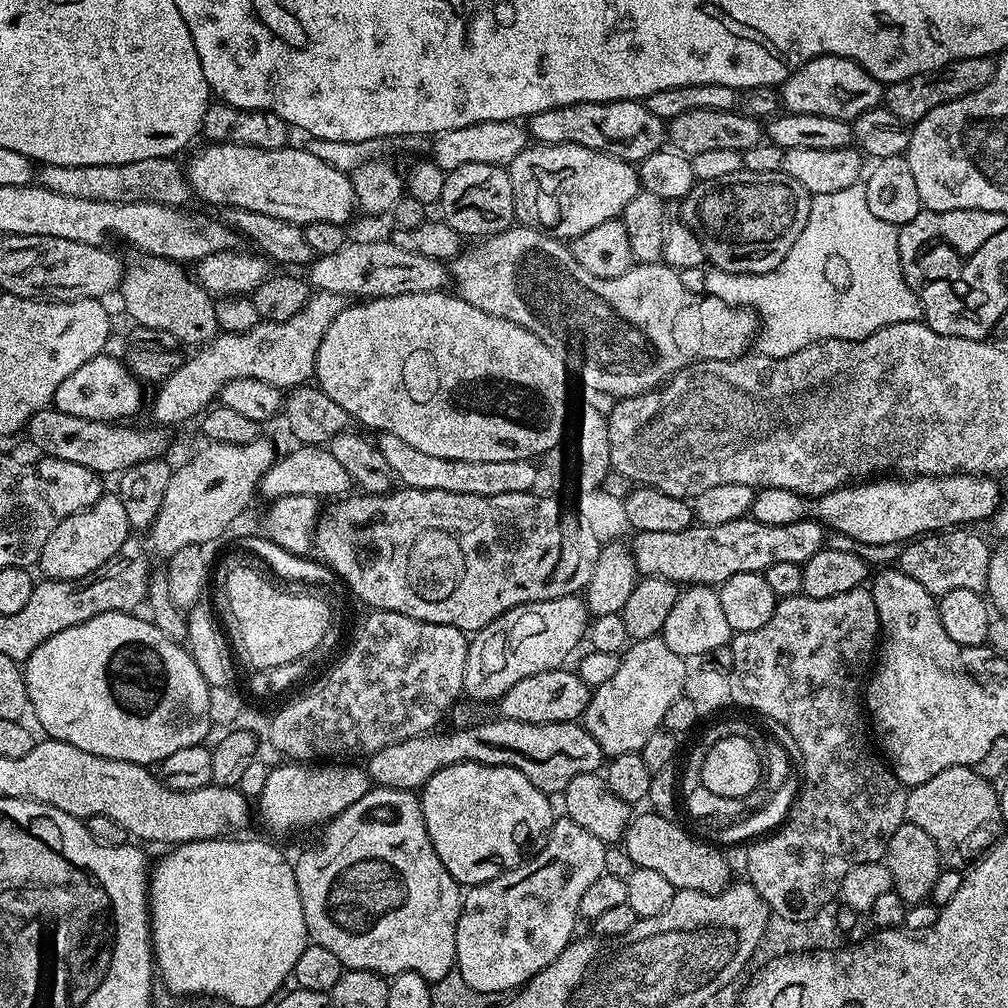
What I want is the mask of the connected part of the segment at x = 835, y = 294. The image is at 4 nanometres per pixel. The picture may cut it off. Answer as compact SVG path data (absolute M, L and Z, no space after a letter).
M863 183L834 194L812 196L806 230L802 230L798 242L794 242L790 254L786 254L777 268L762 274L738 274L712 268L704 273L704 292L755 313L760 325L754 348L759 355L770 358L786 358L820 340L865 340L887 324L920 320L922 316L920 300L904 281L900 269L897 225L882 222L882 218L877 218L870 206L866 206Z

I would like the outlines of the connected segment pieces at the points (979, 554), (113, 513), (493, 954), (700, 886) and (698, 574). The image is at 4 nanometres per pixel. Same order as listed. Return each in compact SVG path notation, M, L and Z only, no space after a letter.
M957 526L951 530L930 532L907 541L900 549L900 571L914 578L918 586L922 586L937 598L950 594L950 590L987 593L992 548L978 533L968 531L972 530Z
M102 494L85 512L70 514L70 518L54 526L54 534L50 534L46 546L42 546L39 575L45 580L86 578L86 574L98 570L102 562L110 562L110 558L118 556L129 538L130 527L122 502L116 494Z
M560 818L553 823L552 831L539 852L528 857L517 868L498 874L484 884L473 884L463 893L460 917L456 927L456 966L468 986L476 991L496 994L512 994L524 987L574 939L572 931L580 916L582 894L594 882L594 878L604 875L606 845L590 830L582 830L573 820Z
M645 810L641 816L640 813L633 815L624 832L624 852L630 854L638 868L655 870L657 874L664 875L678 890L689 888L699 892L720 892L727 888L733 879L732 868L728 865L727 858L719 852L721 849L715 843L703 844L702 841L695 840L676 823L675 819L667 820L651 810Z
M745 518L721 524L697 523L679 531L641 532L634 543L636 568L641 577L657 576L684 586L719 586L734 578L734 574L763 574L774 562L803 565L816 551L825 547L824 532L825 525L815 518L789 524L763 524Z

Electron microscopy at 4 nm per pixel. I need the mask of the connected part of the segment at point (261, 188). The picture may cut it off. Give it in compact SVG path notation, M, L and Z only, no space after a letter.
M237 144L203 145L192 157L186 160L186 175L189 189L200 200L208 204L217 204L220 208L231 210L245 208L258 214L271 214L273 218L289 220L292 224L306 225L310 222L334 222L347 225L352 211L357 211L356 191L352 188L349 173L339 172L334 166L327 165L320 158L308 152L307 148L278 150L258 150L254 146L238 146Z

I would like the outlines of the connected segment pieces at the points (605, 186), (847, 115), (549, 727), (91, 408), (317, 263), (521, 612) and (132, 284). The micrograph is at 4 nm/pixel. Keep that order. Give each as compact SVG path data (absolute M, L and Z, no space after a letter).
M537 143L524 148L522 154L507 165L507 169L510 186L514 186L516 220L521 225L539 228L561 242L570 242L578 234L586 234L586 230L599 226L601 222L617 219L623 213L626 202L630 202L630 198L642 190L637 169L629 161L577 144Z
M819 56L806 62L779 85L781 105L798 114L822 114L826 118L852 121L883 101L883 83L852 59L841 56Z
M503 718L495 719L488 720L485 724L472 724L469 728L456 728L453 732L433 730L423 736L415 736L409 740L398 742L394 746L386 746L375 752L374 755L367 757L366 771L369 781L382 788L419 790L423 788L430 777L438 774L438 770L442 770L446 766L461 764L462 762L478 762L479 764L493 764L494 766L510 766L514 770L526 774L526 778L530 778L530 782L534 782L534 786L538 786L538 790L549 794L555 794L555 792L560 794L578 774L596 772L599 769L599 764L601 763L601 767L605 763L604 751L584 729L583 723L567 720L566 722L550 722L549 724L531 724L530 722L518 722Z
M101 354L90 362L86 362L86 366L78 366L78 370L74 370L74 374L70 374L70 378L66 378L66 382L62 382L62 386L58 386L54 401L54 406L58 410L62 410L66 414L74 414L74 418L109 422L127 421L127 416L132 416L139 410L140 403L144 400L143 390L145 391L141 381L136 379L135 374L128 369L128 365L123 359L115 360L114 357L108 355Z
M388 238L360 240L357 244L346 242L342 250L338 250L338 254L316 256L310 265L310 271L310 284L315 291L368 300L438 292L450 280L449 269L441 261L422 258L422 254L410 254L410 250L394 246Z
M576 594L506 610L469 639L466 670L462 674L463 695L472 700L496 702L522 678L567 665L568 655L585 643L589 623L587 603Z
M136 254L133 255L132 261L127 261L124 277L120 279L120 287L118 289L118 297L120 296L120 300L122 303L123 311L128 312L130 318L133 320L134 324L140 325L142 327L152 327L154 330L164 330L169 334L174 334L174 338L179 340L181 345L185 344L196 344L192 346L203 346L208 343L208 341L214 339L216 335L218 335L218 318L214 318L214 306L216 305L216 300L214 299L211 292L208 292L203 286L195 280L191 275L188 276L183 272L181 265L177 263L175 260L167 260L166 258L162 258L161 256L149 256L147 254Z

